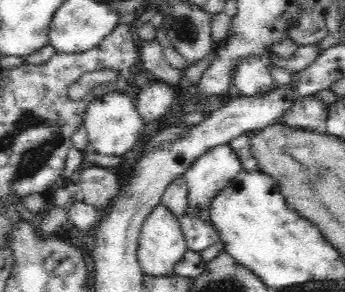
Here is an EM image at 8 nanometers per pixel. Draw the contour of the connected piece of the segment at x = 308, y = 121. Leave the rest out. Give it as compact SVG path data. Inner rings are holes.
M315 96L303 98L295 97L293 105L279 117L281 124L287 128L309 130L318 134L325 131L325 115L327 115L326 103L317 100Z

